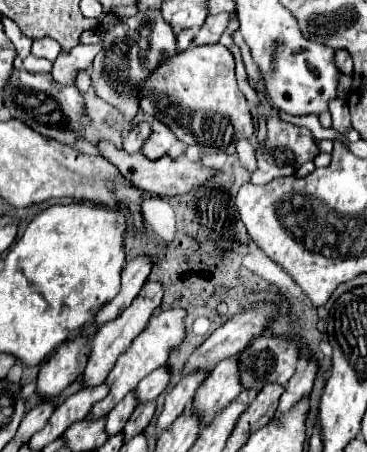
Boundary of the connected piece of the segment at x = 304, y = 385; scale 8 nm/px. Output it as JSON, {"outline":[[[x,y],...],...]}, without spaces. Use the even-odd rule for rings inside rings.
{"outline":[[[311,359],[301,373],[295,373],[289,379],[289,383],[285,387],[285,393],[281,395],[281,403],[279,403],[279,409],[277,409],[275,417],[277,415],[283,415],[285,411],[289,411],[297,399],[301,399],[303,395],[311,393],[311,387],[313,387],[313,379],[317,375],[317,369],[319,369],[319,363],[315,359]]]}

